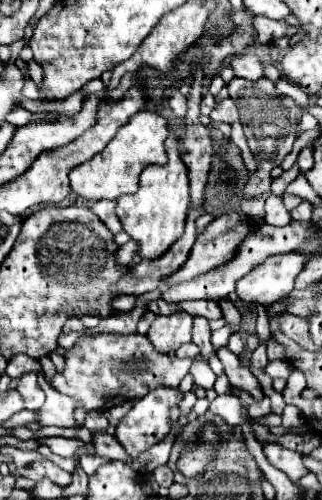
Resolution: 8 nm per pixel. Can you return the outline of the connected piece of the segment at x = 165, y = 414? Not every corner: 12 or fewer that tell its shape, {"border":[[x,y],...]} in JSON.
{"border":[[159,386],[123,416],[115,430],[129,456],[171,432],[179,386]]}

